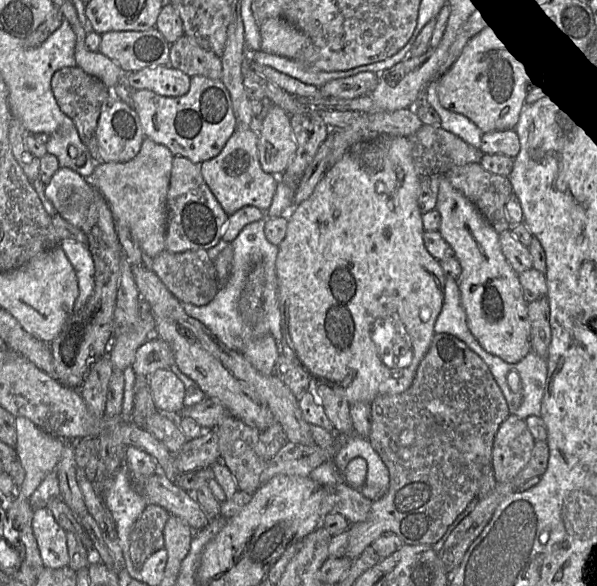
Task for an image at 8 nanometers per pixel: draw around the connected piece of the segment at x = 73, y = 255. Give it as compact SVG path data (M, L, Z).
M63 239L58 244L71 263L78 282L78 296L73 312L78 311L90 297L94 289L95 268L92 256L84 243L73 239Z

